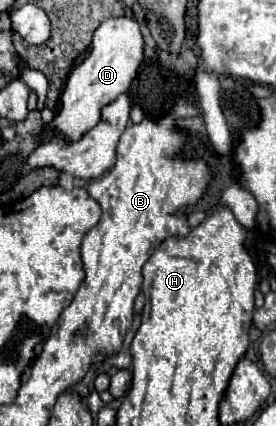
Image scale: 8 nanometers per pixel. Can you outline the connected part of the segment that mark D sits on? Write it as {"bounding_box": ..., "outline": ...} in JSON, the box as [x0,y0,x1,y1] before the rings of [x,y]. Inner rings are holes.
{"bounding_box":[37,17,143,143],"outline":[[[111,17],[103,21],[97,31],[93,33],[91,51],[85,57],[83,63],[79,63],[65,85],[65,91],[61,95],[61,109],[55,113],[55,117],[41,127],[37,133],[39,143],[43,139],[55,139],[57,135],[63,137],[67,143],[79,141],[89,129],[97,125],[101,119],[101,111],[105,105],[115,101],[121,93],[125,93],[131,85],[131,81],[137,75],[137,69],[143,61],[143,37],[139,31],[137,19],[129,17]]]}

